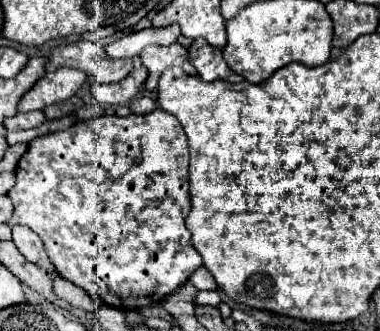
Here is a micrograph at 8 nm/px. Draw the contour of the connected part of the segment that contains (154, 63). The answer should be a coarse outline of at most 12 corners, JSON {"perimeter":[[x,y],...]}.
{"perimeter":[[180,43],[170,47],[148,45],[140,59],[148,69],[144,87],[154,91],[168,67],[182,67],[196,75],[188,61],[188,49]]}

